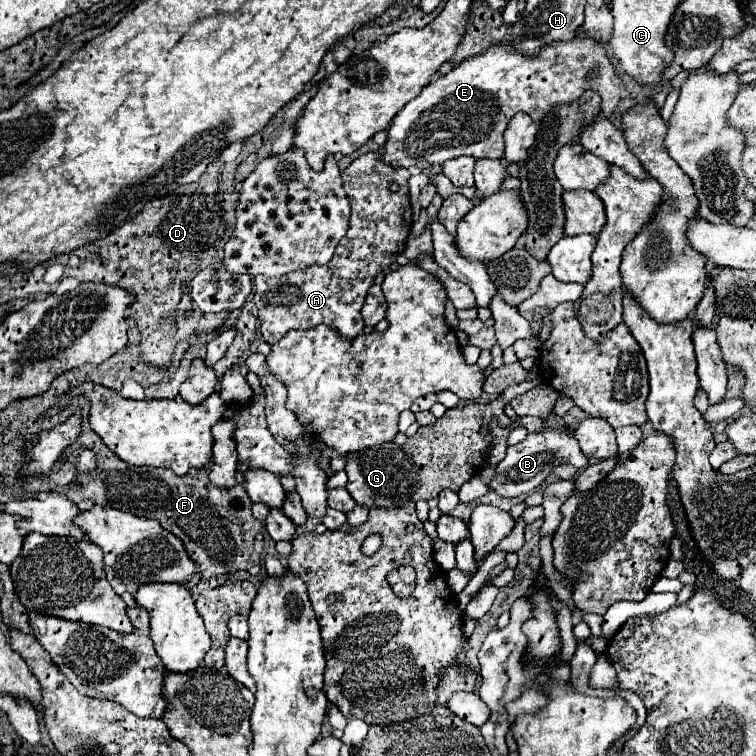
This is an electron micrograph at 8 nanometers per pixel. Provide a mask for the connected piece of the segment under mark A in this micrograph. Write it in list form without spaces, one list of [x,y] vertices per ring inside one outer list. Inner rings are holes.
[[[379,151],[361,155],[341,173],[343,187],[345,187],[345,193],[347,193],[347,199],[351,205],[351,219],[349,219],[349,231],[339,241],[333,259],[327,265],[313,265],[313,267],[307,267],[301,271],[293,271],[289,275],[281,275],[281,277],[257,275],[253,279],[253,285],[255,285],[253,299],[259,307],[261,335],[269,345],[277,343],[291,329],[311,329],[311,327],[317,327],[319,323],[325,323],[327,327],[335,329],[343,339],[355,339],[357,335],[363,335],[365,323],[361,317],[361,307],[363,307],[367,289],[373,285],[377,273],[381,273],[385,267],[391,267],[395,263],[397,255],[403,253],[405,241],[407,241],[411,225],[413,225],[413,217],[411,217],[413,213],[411,213],[409,191],[407,191],[409,177],[411,175],[407,169],[393,169],[391,165],[385,165],[381,161]],[[389,183],[399,183],[401,189],[397,193],[391,193]]]

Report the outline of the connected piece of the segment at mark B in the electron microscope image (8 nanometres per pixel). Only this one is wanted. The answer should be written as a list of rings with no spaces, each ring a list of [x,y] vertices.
[[[563,427],[545,429],[543,433],[531,433],[531,435],[527,435],[527,439],[523,439],[521,443],[507,449],[505,459],[495,465],[495,477],[487,483],[487,487],[501,497],[509,497],[509,499],[519,497],[519,495],[529,493],[535,487],[539,487],[545,481],[545,477],[563,461],[575,465],[577,469],[587,467],[587,457],[579,449],[573,435],[569,435]]]

